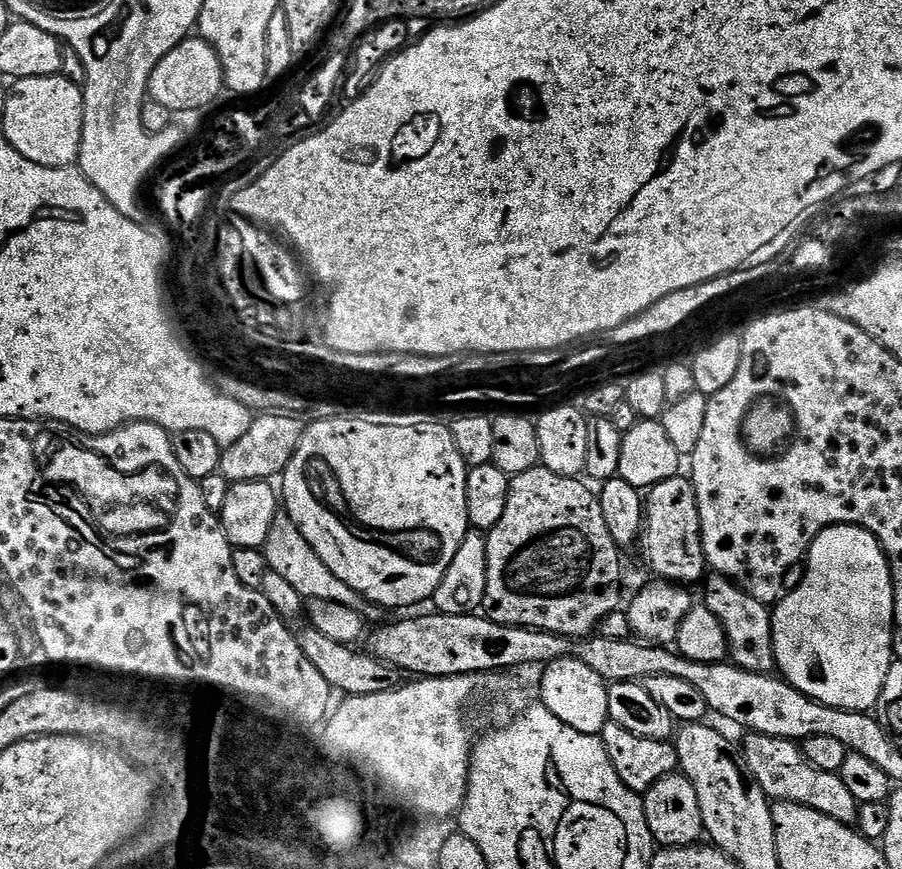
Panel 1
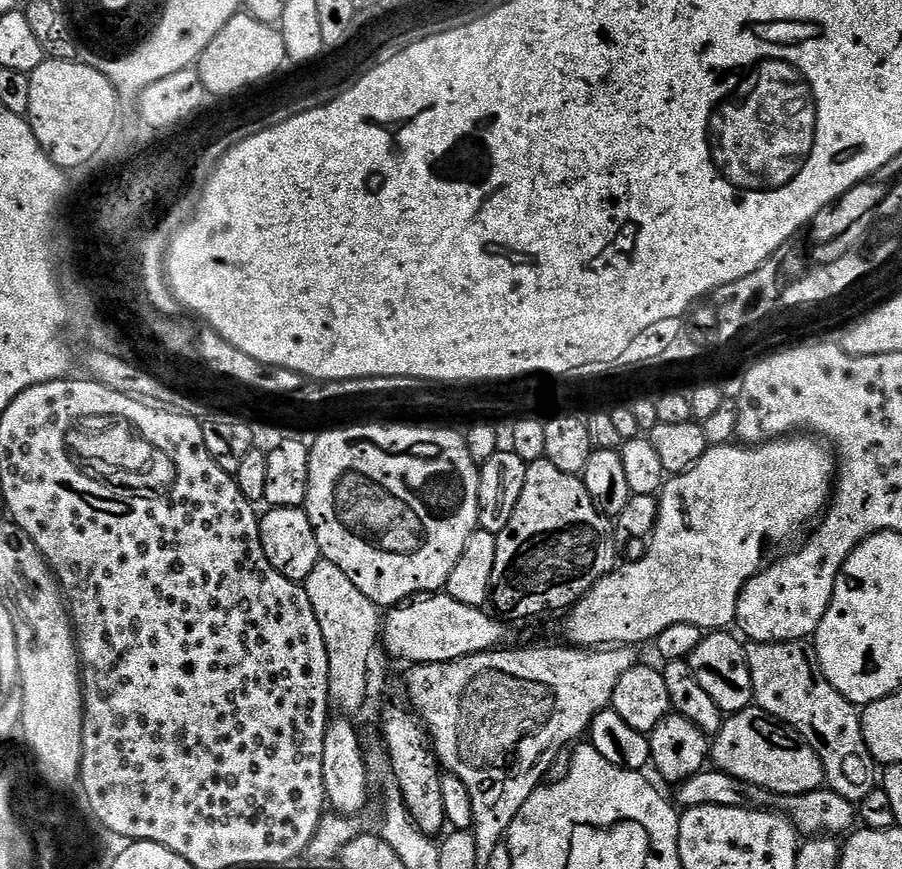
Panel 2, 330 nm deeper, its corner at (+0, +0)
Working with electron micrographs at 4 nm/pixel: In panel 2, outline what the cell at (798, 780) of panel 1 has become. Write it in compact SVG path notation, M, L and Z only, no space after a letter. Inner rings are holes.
M755 706L731 713L725 719L719 732L711 741L710 760L717 769L732 776L741 785L753 784L756 788L765 788L766 791L773 792L773 797L776 798L804 795L807 792L823 789L826 784L824 767L815 750L793 728L788 727L787 724L781 724L770 713L763 712Z

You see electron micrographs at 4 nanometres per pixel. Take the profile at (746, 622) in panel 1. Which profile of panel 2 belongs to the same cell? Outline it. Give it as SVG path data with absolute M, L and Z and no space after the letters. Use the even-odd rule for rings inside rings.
M802 640L773 644L752 642L745 647L744 653L750 666L755 707L793 728L815 750L824 767L829 789L851 802L864 800L866 794L872 792L878 776L872 773L874 761L864 741L860 712L857 705L830 686L820 672L809 645Z

